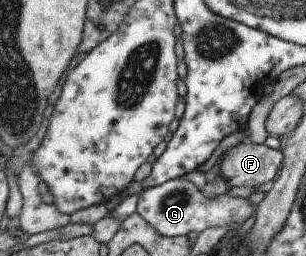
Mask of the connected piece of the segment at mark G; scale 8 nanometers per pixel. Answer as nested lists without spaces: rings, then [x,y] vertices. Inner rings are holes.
[[[183,176],[144,189],[138,196],[135,213],[164,237],[190,236],[210,226],[228,226],[245,221],[257,209],[247,198],[230,198],[228,192],[217,199],[207,199],[201,191]]]

